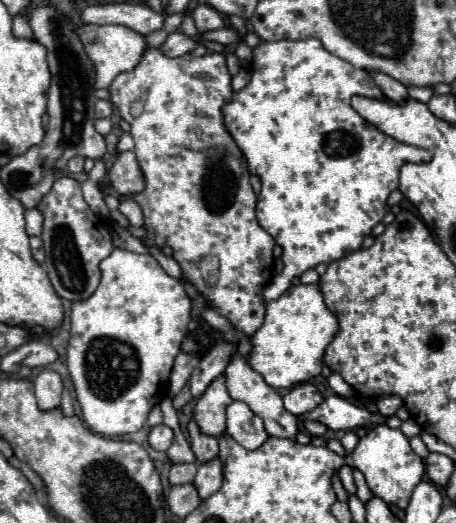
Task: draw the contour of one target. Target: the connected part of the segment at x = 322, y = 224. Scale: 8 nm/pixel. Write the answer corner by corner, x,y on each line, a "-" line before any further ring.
282,39
278,43
264,41
254,47
250,71
250,83
234,93
232,101
222,107
222,115
228,133
234,137
236,145
246,157
248,171
256,173
262,181
256,207
258,223
284,249
284,269
270,281
264,291
264,299
274,301
290,287
294,277
300,277
304,271
316,267
318,263
332,263
342,259
346,253
360,249
364,237
368,237
374,225
384,219
386,199
392,191
398,189
400,167
404,163
426,163
432,159
432,153
396,141
352,109
350,99
354,95
368,99
386,97
368,71
356,69
340,57
332,55
324,49
320,39

